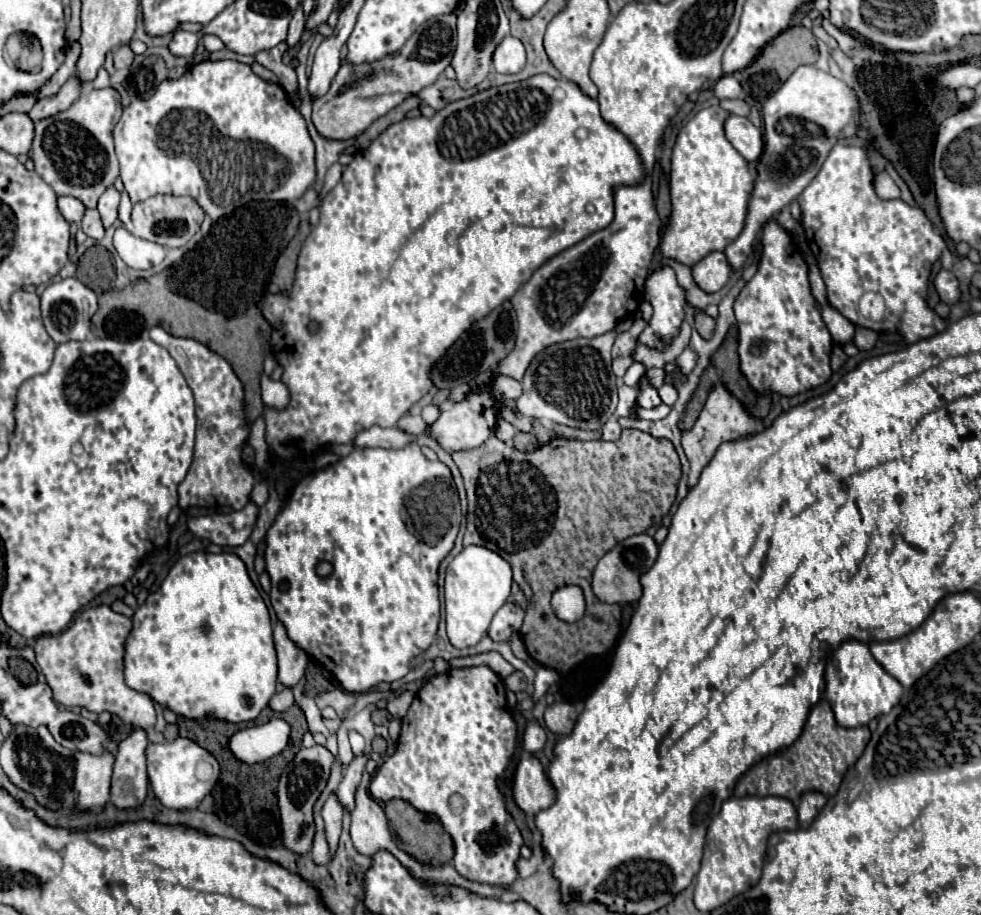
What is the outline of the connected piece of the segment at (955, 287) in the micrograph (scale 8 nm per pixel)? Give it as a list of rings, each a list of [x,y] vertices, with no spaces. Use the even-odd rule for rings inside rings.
[[[941,269],[935,279],[933,279],[933,285],[941,297],[941,301],[945,303],[955,303],[959,301],[959,281],[955,279],[955,275],[947,269]]]

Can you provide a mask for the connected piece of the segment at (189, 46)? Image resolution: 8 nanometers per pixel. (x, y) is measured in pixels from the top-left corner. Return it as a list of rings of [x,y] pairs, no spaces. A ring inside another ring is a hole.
[[[179,29],[179,31],[175,31],[173,41],[169,43],[169,51],[175,57],[191,57],[197,49],[197,41],[199,41],[199,37],[195,33]]]

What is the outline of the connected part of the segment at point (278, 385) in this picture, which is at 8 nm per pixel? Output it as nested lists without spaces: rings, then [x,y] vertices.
[[[267,375],[261,377],[261,397],[267,407],[273,407],[277,411],[287,409],[289,405],[289,389],[281,381],[273,381]]]

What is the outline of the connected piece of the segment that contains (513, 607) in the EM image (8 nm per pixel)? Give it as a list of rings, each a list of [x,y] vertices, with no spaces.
[[[505,603],[493,617],[489,625],[489,637],[493,641],[509,641],[513,633],[517,633],[523,625],[525,611],[517,603]]]

